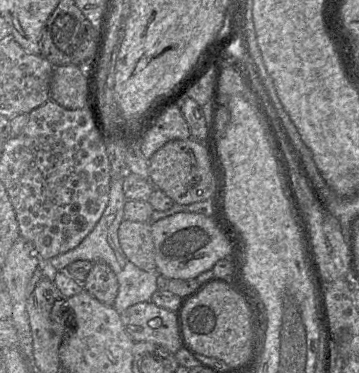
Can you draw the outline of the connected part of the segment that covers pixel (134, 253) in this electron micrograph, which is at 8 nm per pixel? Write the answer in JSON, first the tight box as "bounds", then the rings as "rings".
{"bounds":[118,219,156,271],"rings":[[[124,219],[118,229],[118,238],[131,263],[144,271],[156,271],[151,223]]]}

